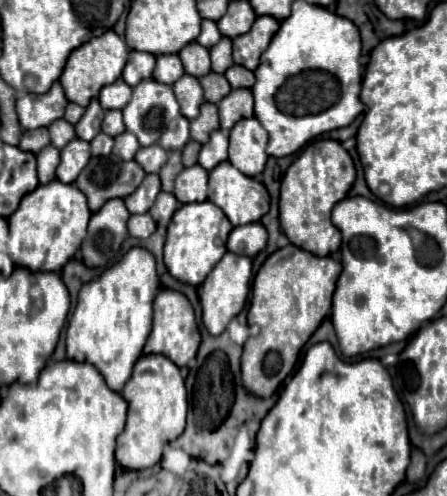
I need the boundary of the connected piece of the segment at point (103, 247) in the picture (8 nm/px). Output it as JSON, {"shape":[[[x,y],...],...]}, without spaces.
{"shape":[[[112,198],[92,214],[88,234],[82,242],[82,260],[88,268],[106,268],[120,252],[120,246],[126,232],[126,222],[130,212],[124,206],[124,200]]]}

